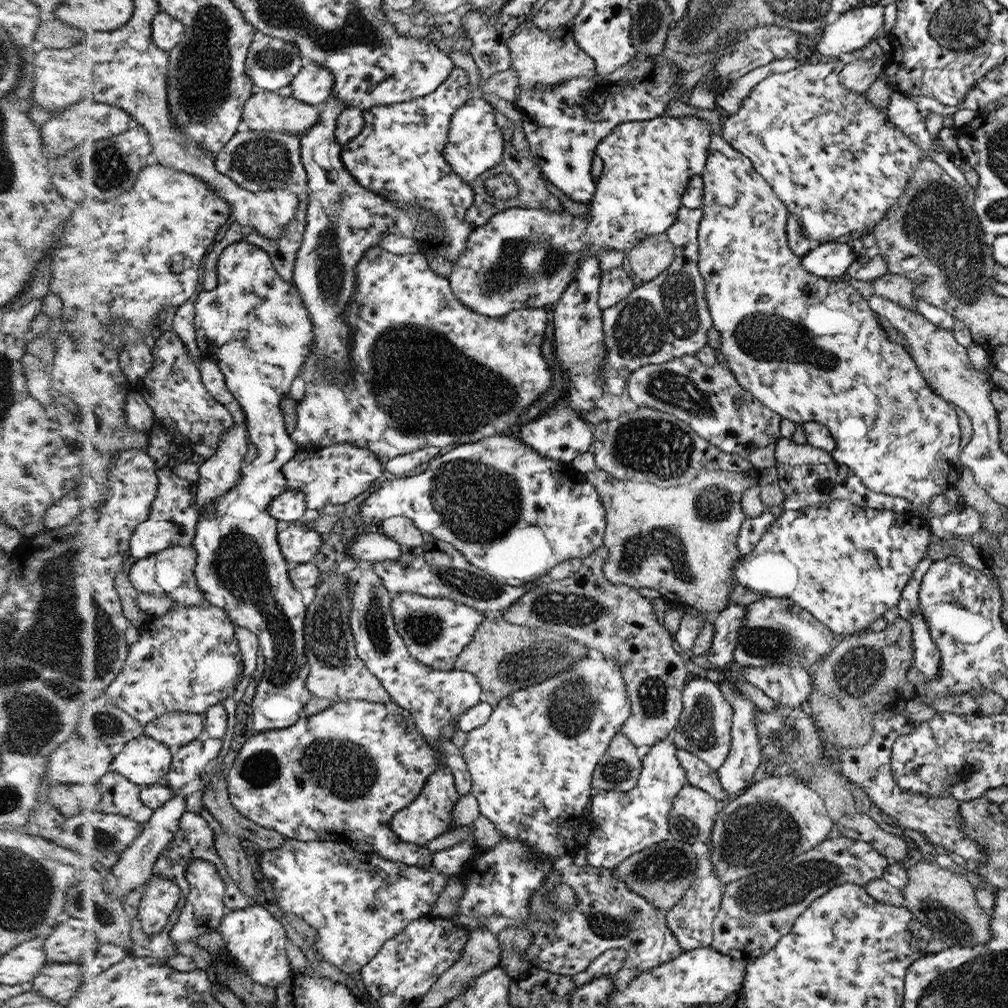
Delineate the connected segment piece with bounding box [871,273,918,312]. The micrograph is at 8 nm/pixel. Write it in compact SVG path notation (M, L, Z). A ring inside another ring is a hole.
M887 273L871 282L874 284L874 295L886 297L888 300L895 301L896 304L904 308L910 308L912 312L918 310L916 307L916 296L914 296L915 282L902 276L894 276Z

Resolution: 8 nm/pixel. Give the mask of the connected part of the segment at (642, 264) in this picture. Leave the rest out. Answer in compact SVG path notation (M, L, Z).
M663 232L645 238L627 252L625 265L638 279L645 283L665 273L675 261L675 245Z

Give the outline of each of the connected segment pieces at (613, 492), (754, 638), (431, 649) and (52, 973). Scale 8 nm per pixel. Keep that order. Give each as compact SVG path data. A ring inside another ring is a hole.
M598 468L589 471L585 475L599 491L600 500L603 501L606 508L607 524L603 546L608 549L610 554L608 555L603 572L612 584L627 584L632 588L651 588L660 593L660 597L671 605L680 603L690 605L690 607L694 607L694 609L704 610L704 613L711 614L713 617L727 608L729 598L731 598L731 591L737 582L737 578L735 577L735 567L737 562L739 562L744 555L739 551L738 538L739 532L742 530L742 526L746 522L747 518L741 507L742 493L747 488L750 488L752 484L756 484L756 482L750 478L750 474L743 471L704 470L701 471L700 476L696 476L696 480L692 480L692 484L667 486L666 488L650 484L649 482L618 480Z
M762 597L746 607L746 619L740 627L733 661L742 667L802 664L804 669L812 671L831 654L837 639L826 625L791 599Z
M403 592L392 595L392 613L396 629L406 642L408 651L417 661L429 668L450 671L456 668L456 659L464 648L475 639L486 614L449 598L422 596L420 593Z
M49 963L31 980L32 991L66 1004L79 991L84 977L77 963Z

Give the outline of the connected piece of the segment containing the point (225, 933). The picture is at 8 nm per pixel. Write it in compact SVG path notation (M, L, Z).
M258 904L244 910L231 910L222 921L219 931L236 962L245 966L245 972L255 982L278 988L279 984L293 976L292 964L286 952L286 928L272 912L268 912L268 908Z

